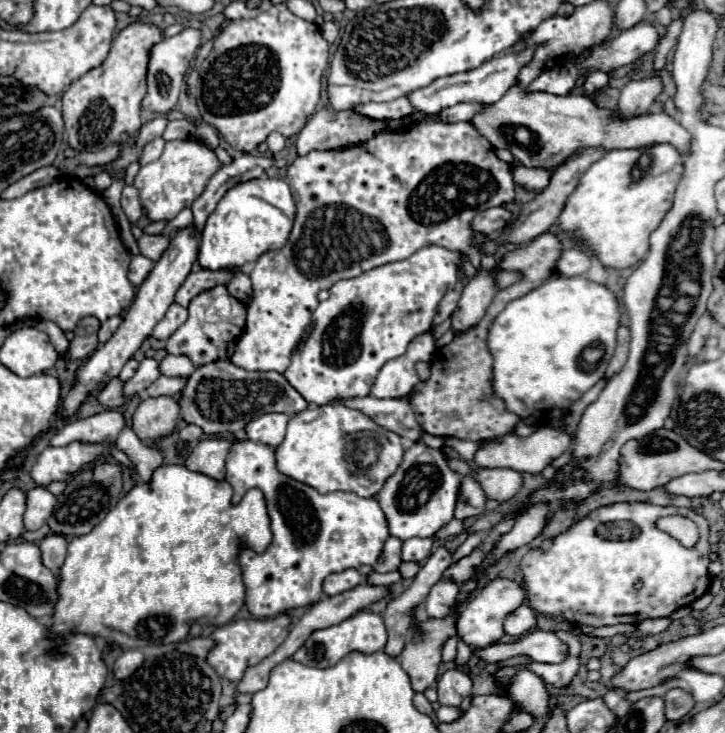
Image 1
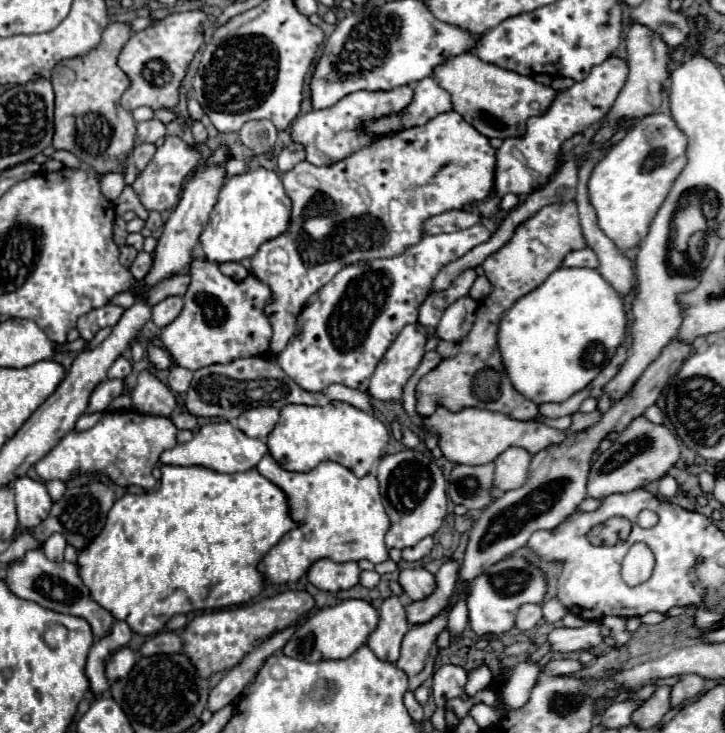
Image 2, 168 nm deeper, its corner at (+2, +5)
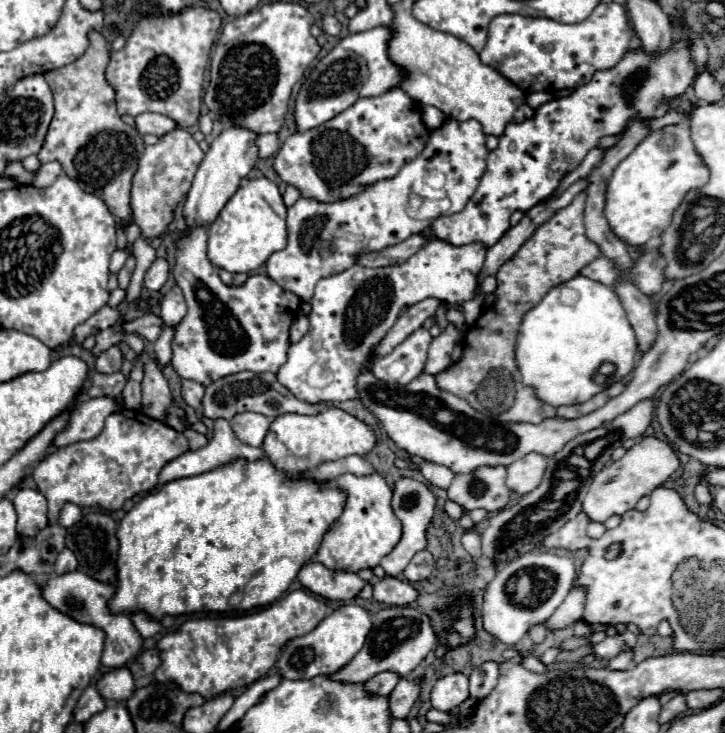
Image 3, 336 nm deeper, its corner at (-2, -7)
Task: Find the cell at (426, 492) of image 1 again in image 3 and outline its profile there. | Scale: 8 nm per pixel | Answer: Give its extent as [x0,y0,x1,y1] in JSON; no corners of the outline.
[380,478,436,576]

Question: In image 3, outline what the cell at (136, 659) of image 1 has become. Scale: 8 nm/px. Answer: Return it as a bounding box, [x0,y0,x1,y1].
[96,668,134,700]

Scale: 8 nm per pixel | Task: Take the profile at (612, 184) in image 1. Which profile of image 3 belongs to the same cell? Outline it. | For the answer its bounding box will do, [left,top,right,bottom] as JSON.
[606,126,708,246]

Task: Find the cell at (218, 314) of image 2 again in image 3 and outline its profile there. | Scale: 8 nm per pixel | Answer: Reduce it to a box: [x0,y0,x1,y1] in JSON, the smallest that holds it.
[172,226,300,386]

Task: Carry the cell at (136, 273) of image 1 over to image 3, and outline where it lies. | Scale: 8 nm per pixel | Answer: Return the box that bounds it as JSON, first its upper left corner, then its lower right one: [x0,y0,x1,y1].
[144,258,170,290]

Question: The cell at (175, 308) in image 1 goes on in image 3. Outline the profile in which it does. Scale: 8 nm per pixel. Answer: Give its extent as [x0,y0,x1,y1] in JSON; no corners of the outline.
[160,286,186,326]

